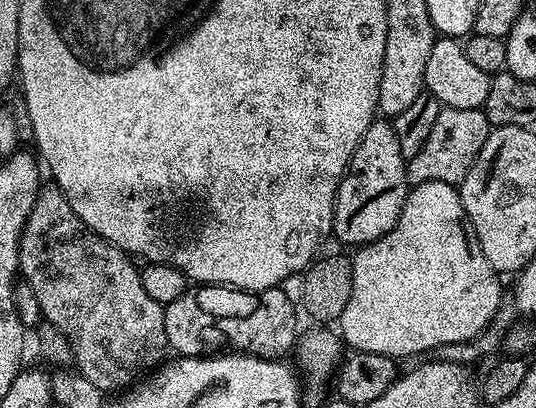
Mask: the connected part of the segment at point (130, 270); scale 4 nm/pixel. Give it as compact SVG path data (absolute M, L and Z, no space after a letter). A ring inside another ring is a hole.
M45 187L38 192L25 230L21 232L19 261L20 276L24 284L35 291L42 318L66 337L76 370L99 390L128 390L142 374L162 364L161 356L167 353L169 344L165 334L165 306L155 303L155 299L143 291L141 270L136 264L132 265L130 254L88 229L75 215L60 189Z

